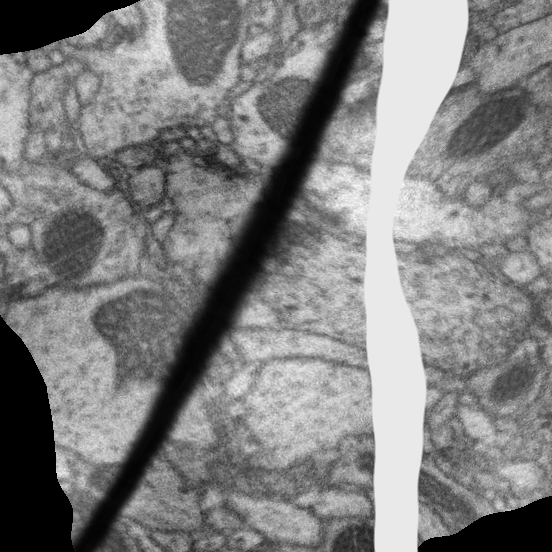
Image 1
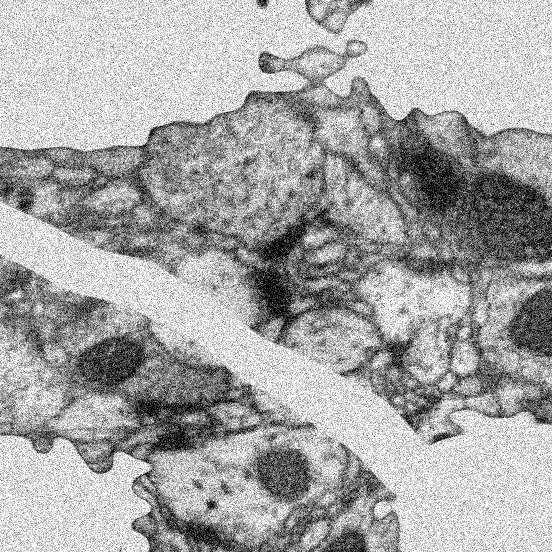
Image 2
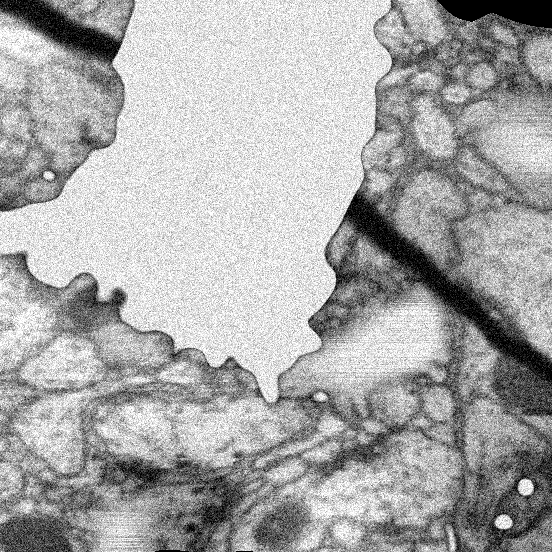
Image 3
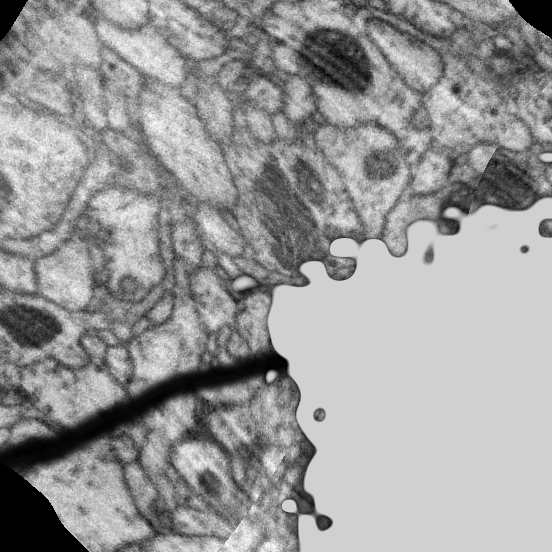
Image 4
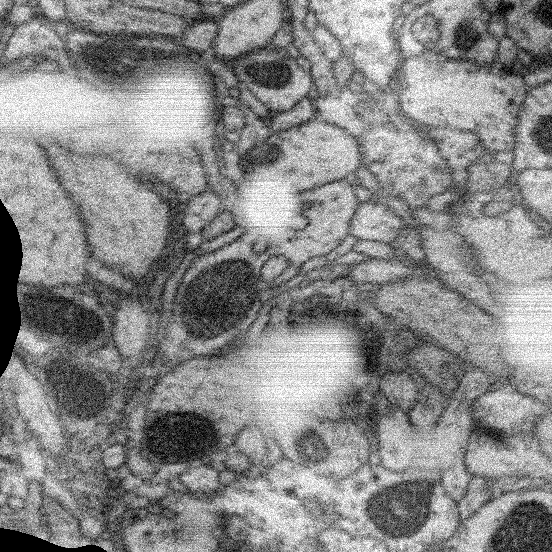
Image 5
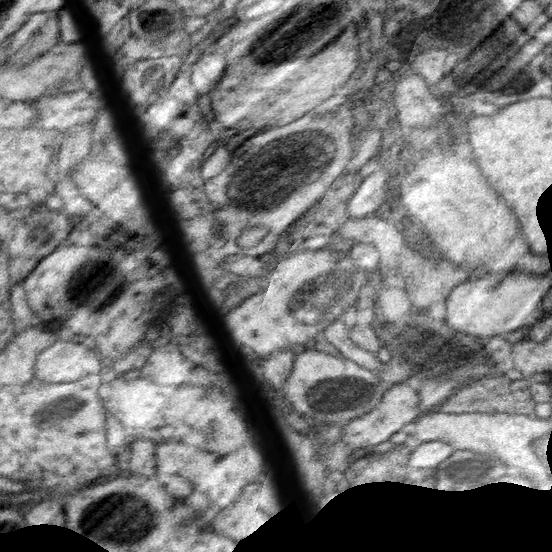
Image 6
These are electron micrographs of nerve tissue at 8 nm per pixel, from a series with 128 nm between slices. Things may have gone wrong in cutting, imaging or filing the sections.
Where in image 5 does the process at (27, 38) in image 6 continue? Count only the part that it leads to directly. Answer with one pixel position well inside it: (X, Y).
(475, 494)

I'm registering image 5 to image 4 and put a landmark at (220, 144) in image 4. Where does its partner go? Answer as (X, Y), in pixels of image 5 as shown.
(436, 355)

